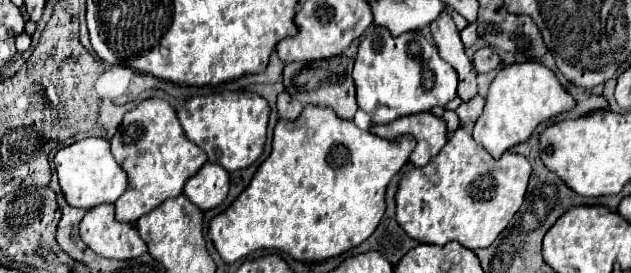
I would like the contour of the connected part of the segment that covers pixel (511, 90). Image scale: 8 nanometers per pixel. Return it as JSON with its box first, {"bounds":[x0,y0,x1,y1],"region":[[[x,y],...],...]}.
{"bounds":[474,61,574,159],"region":[[[524,61],[506,65],[494,77],[488,95],[484,113],[474,123],[474,141],[478,141],[494,159],[502,157],[510,147],[524,143],[542,121],[574,109],[574,97],[560,85],[552,69],[538,61]]]}

